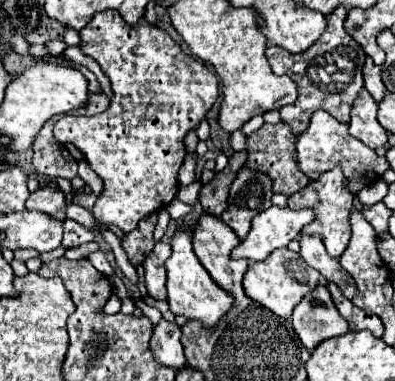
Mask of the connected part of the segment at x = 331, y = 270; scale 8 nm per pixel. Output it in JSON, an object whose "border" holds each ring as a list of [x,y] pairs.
{"border":[[[303,235],[299,253],[307,265],[317,269],[329,283],[335,283],[347,299],[355,297],[357,285],[353,285],[353,277],[349,277],[349,273],[341,269],[341,263],[327,253],[319,235]]]}

